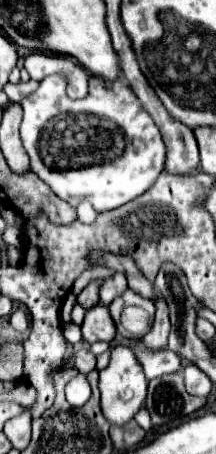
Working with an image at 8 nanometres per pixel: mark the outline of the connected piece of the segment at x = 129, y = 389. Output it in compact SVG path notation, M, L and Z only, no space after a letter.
M116 345L110 351L110 363L106 369L100 371L100 393L102 393L102 411L104 417L114 423L114 425L124 425L128 423L136 411L144 405L146 399L146 377L140 367L140 361L136 359L134 351L124 345Z

